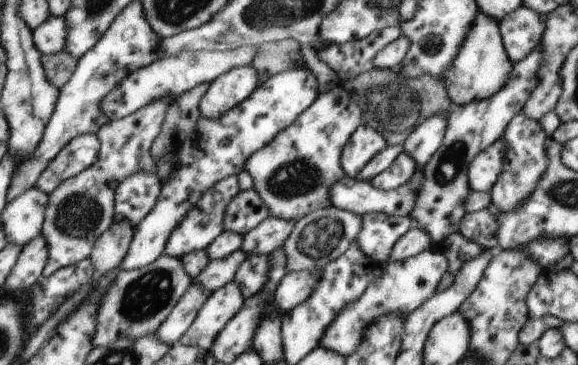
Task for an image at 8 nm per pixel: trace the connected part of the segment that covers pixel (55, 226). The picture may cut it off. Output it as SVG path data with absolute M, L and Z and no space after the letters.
M157 100L131 115L103 124L98 129L97 137L100 138L100 153L96 163L91 168L84 169L83 172L78 173L76 176L61 182L61 185L58 185L58 188L53 193L48 194L47 215L44 217L42 232L48 247L48 258L42 269L44 276L50 277L57 270L75 265L90 257L91 250L97 238L103 235L103 232L107 231L111 227L111 224L114 223L114 195L116 187L124 179L140 171L150 173L151 175L158 173L158 167L152 158L150 149L152 148L154 139L157 139L159 135L168 103L171 105L170 100Z

